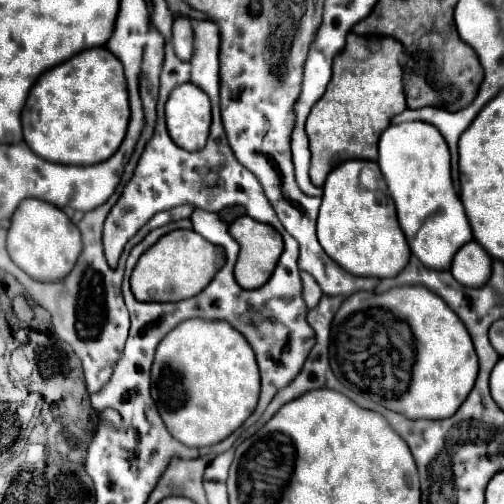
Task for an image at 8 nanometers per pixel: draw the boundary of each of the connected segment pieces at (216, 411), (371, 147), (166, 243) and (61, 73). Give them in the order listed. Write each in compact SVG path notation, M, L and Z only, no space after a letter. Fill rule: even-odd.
M188 319L158 345L152 365L152 397L168 431L188 447L220 443L254 411L260 371L246 337L222 319Z
M348 33L346 47L334 57L332 81L306 121L312 153L310 179L316 187L322 187L328 173L348 159L378 159L378 139L382 131L390 125L394 115L406 109L398 53L402 53L402 43L392 37L362 37Z
M172 231L160 237L138 261L130 285L138 301L182 301L198 295L226 263L224 249L208 243L196 231Z
M94 47L46 71L32 87L22 109L24 141L46 161L96 165L112 157L126 137L130 121L124 67L106 47Z

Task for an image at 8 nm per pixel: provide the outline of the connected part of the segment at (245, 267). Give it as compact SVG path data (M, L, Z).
M238 217L230 225L230 235L240 243L240 255L238 255L238 261L234 267L234 277L236 277L238 285L242 289L262 287L270 279L270 275L272 275L272 271L274 271L274 267L276 267L276 263L284 251L282 235L272 225L254 221L252 217Z

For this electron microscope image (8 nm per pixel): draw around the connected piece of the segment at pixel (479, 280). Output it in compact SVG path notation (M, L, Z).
M470 241L454 255L450 271L464 287L482 287L482 283L490 279L492 259L476 241Z

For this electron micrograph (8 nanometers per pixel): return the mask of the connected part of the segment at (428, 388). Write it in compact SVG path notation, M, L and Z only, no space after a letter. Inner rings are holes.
M404 285L382 295L358 291L342 303L332 323L330 367L340 383L372 397L372 401L382 403L396 413L410 419L448 419L458 411L474 387L478 357L466 325L442 297L424 285Z

